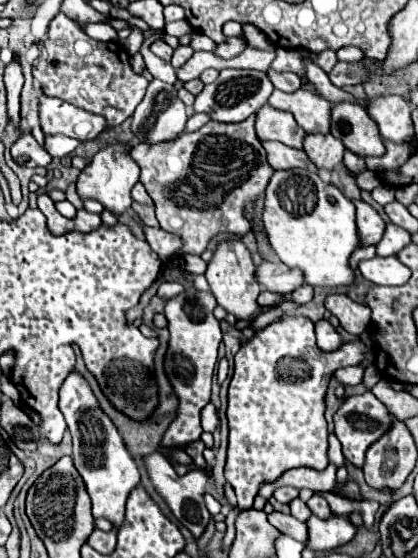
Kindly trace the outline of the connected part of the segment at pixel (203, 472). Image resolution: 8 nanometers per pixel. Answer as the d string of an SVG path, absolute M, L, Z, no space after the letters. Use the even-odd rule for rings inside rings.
M161 453L147 455L141 461L143 461L143 467L145 467L151 483L155 485L157 493L167 501L167 505L171 507L177 521L183 523L193 533L193 537L199 537L205 531L205 525L209 523L209 511L203 503L203 493L205 493L207 481L211 479L211 471L209 469L191 469L183 477L175 477L173 465Z

